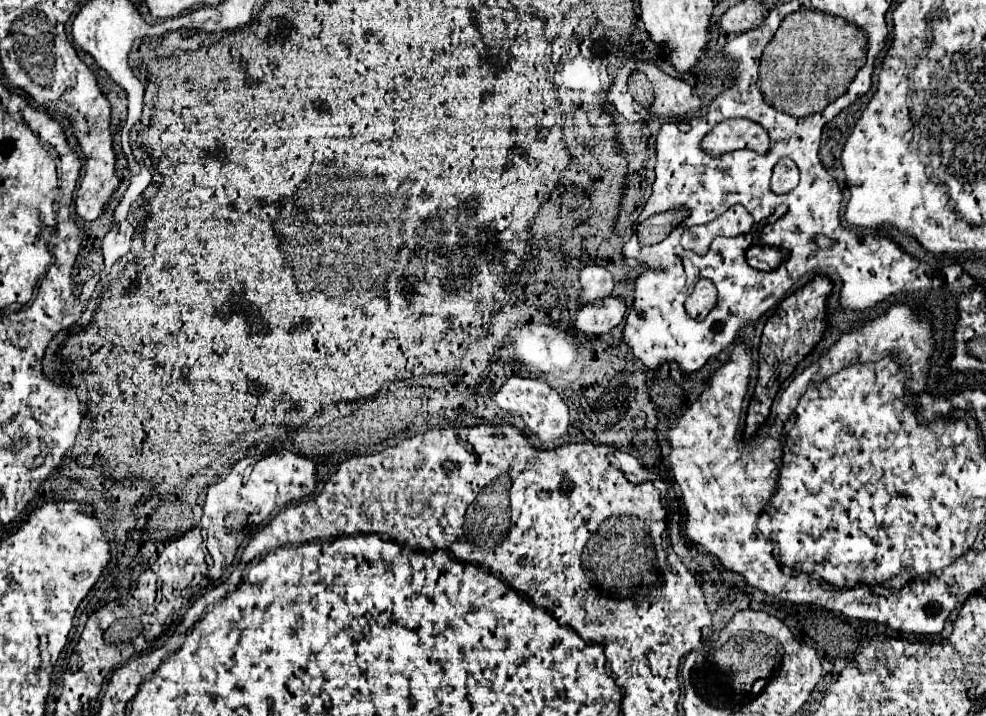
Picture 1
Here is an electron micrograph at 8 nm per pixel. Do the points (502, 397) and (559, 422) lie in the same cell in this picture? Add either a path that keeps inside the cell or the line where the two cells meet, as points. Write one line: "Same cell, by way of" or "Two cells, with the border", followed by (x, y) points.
Same cell, by way of (508, 394), (520, 400), (550, 407)

